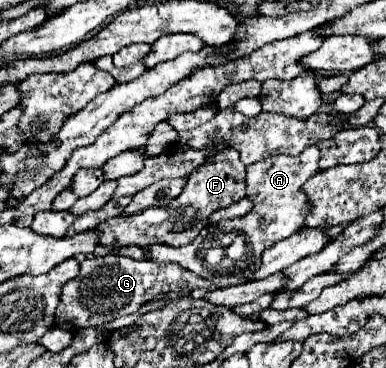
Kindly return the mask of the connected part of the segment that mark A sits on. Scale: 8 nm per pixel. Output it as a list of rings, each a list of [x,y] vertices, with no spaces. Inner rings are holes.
[[[310,146],[300,156],[270,156],[270,158],[264,158],[264,160],[252,164],[252,166],[246,166],[246,198],[250,198],[252,204],[254,204],[254,208],[246,216],[236,218],[236,220],[224,220],[220,224],[212,224],[212,226],[204,228],[186,246],[172,248],[172,246],[166,246],[166,244],[152,244],[144,250],[148,252],[148,256],[152,260],[176,262],[184,270],[190,270],[196,276],[210,280],[218,288],[248,282],[252,272],[256,272],[256,268],[260,268],[262,252],[266,248],[270,248],[272,244],[296,234],[298,226],[304,224],[306,214],[308,214],[308,200],[306,200],[304,192],[300,192],[300,188],[308,178],[312,178],[318,172],[318,160],[320,160],[320,150],[316,146]],[[218,228],[242,228],[242,232],[244,232],[242,234],[242,240],[244,240],[242,258],[232,260],[228,256],[228,252],[224,250],[224,258],[218,264],[206,262],[210,242],[214,240]]]

